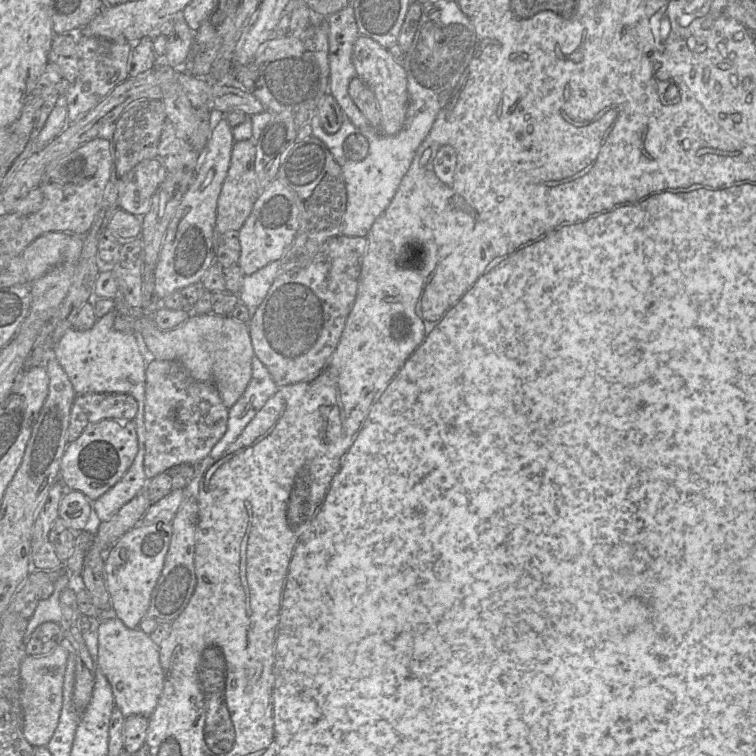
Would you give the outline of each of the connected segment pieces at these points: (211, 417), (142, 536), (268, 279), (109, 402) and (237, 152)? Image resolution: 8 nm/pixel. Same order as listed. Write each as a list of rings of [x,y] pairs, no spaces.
[[[154,360],[146,366],[145,457],[148,480],[184,463],[206,458],[227,430],[229,409],[212,383],[197,381],[178,361]]]
[[[158,522],[147,526],[137,525],[120,537],[109,551],[104,551],[106,584],[111,597],[112,609],[116,617],[130,629],[138,628],[147,614],[152,591],[161,575],[169,550],[172,532],[171,523]]]
[[[279,260],[273,261],[251,275],[244,275],[238,297],[248,309],[250,318],[266,297],[271,285],[280,272]]]
[[[88,393],[78,395],[72,405],[68,443],[80,437],[84,429],[103,419],[133,420],[138,411],[134,397],[123,393]]]
[[[254,140],[234,142],[230,166],[217,202],[216,228],[220,235],[238,233],[261,193],[255,172],[255,156],[256,147]]]

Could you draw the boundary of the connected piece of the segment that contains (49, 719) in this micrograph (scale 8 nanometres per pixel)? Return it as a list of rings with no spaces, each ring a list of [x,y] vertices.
[[[65,645],[57,646],[44,656],[26,656],[20,666],[23,734],[33,747],[47,746],[60,718],[63,683],[69,651]]]

